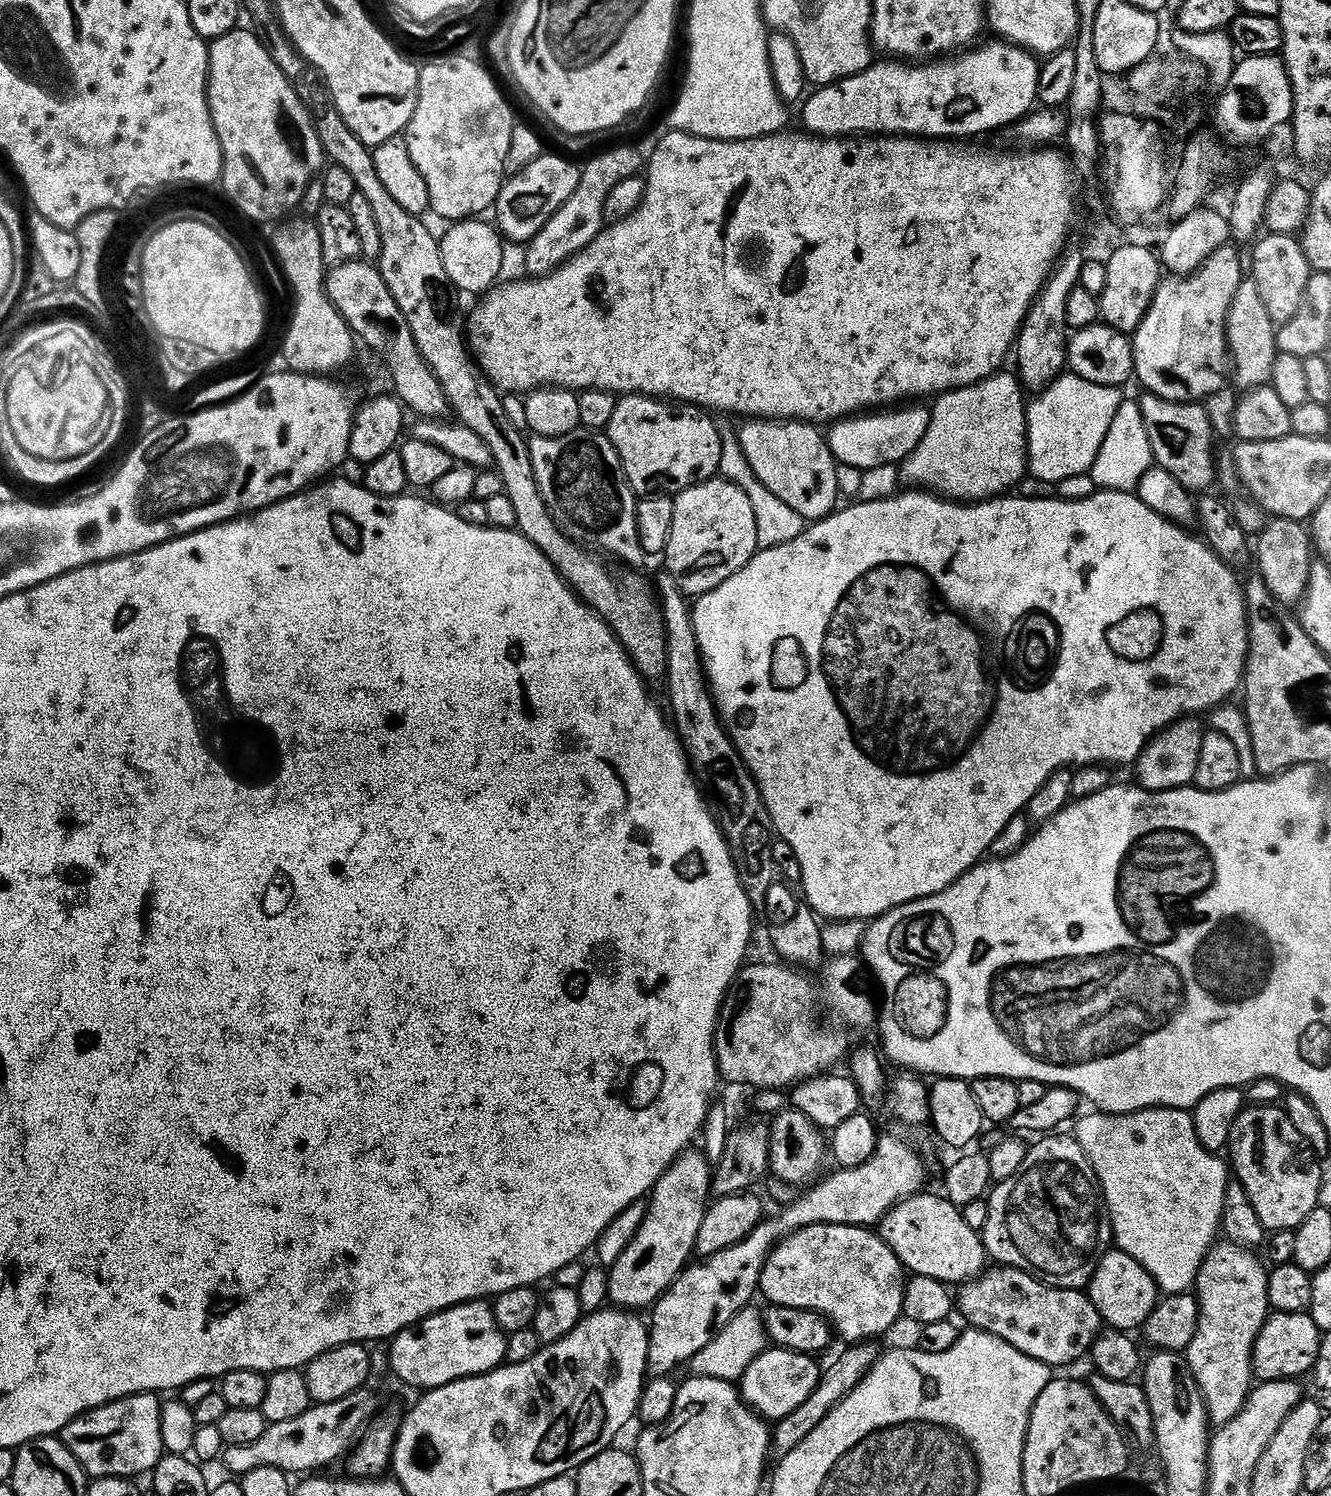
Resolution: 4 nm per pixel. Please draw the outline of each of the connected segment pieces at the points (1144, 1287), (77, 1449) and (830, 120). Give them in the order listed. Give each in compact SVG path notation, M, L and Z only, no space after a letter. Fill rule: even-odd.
M1111 1250L1100 1261L1095 1261L1096 1269L1092 1272L1092 1281L1086 1287L1086 1295L1098 1310L1101 1321L1109 1328L1119 1328L1131 1333L1132 1328L1139 1329L1154 1310L1158 1299L1156 1279L1130 1254Z
M131 1394L110 1400L89 1411L83 1418L71 1421L73 1432L70 1447L81 1465L97 1468L105 1476L120 1476L131 1464L148 1456L162 1444L160 1416L156 1413L155 1395ZM84 1419L85 1420L80 1420Z
M992 38L992 41L977 46L975 45L966 51L957 53L951 58L932 58L927 62L912 62L909 63L912 64L909 68L904 65L907 63L897 62L895 59L888 58L885 59L888 60L885 64L874 62L864 72L846 76L842 80L837 80L834 84L825 84L817 87L815 89L816 93L804 104L805 126L803 125L803 127L809 133L821 138L852 138L857 134L899 134L913 138L976 138L972 136L980 136L983 132L995 133L1000 130L1000 120L1004 120L1004 116L1012 116L1013 114L1020 116L1029 107L1029 105L1027 106L1029 100L1037 99L1041 65L1033 53L1018 47L1016 44L1009 43L1007 40Z

